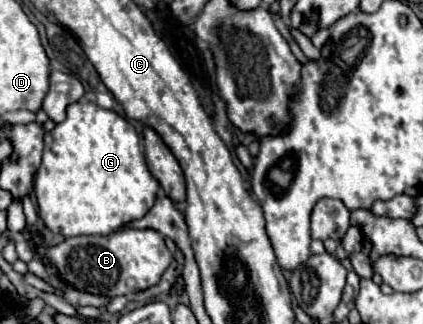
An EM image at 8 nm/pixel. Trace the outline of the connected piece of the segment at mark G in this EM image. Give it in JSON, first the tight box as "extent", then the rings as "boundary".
{"extent":[35,101,159,237],"boundary":[[[77,101],[77,103],[71,103],[67,107],[67,119],[63,123],[57,123],[55,129],[51,133],[45,133],[45,149],[43,149],[43,161],[41,161],[41,167],[37,169],[35,173],[35,197],[37,197],[37,207],[39,207],[39,217],[43,219],[43,223],[47,225],[47,229],[51,229],[53,233],[61,233],[63,237],[75,237],[75,235],[111,235],[111,233],[117,233],[121,231],[127,223],[131,221],[137,221],[139,217],[143,217],[151,205],[155,203],[155,197],[157,197],[157,191],[159,191],[159,181],[155,181],[155,177],[149,173],[147,165],[145,165],[145,157],[143,157],[143,149],[141,149],[141,143],[139,143],[139,135],[135,131],[135,127],[123,119],[121,115],[117,115],[115,111],[107,111],[107,109],[101,109],[97,103],[83,103],[83,101]]]}

